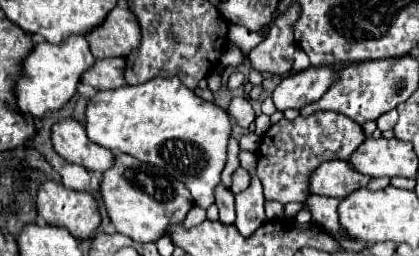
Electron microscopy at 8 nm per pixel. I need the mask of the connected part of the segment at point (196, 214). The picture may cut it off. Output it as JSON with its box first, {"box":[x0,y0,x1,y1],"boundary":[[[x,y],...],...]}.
{"box":[183,206,205,226],"boundary":[[[193,206],[191,210],[189,210],[189,214],[187,214],[187,218],[183,220],[183,226],[197,226],[197,224],[201,224],[205,220],[205,210],[203,208],[199,208],[199,206]]]}

